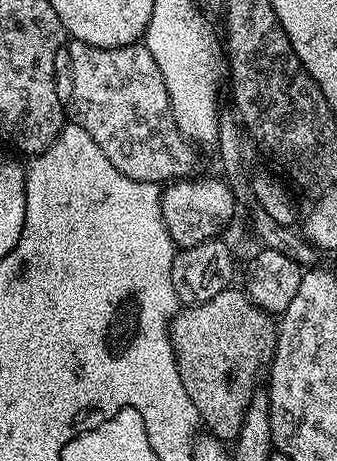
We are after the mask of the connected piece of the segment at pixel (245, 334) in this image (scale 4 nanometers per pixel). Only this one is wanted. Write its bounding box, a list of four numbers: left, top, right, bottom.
[171,287,278,443]

